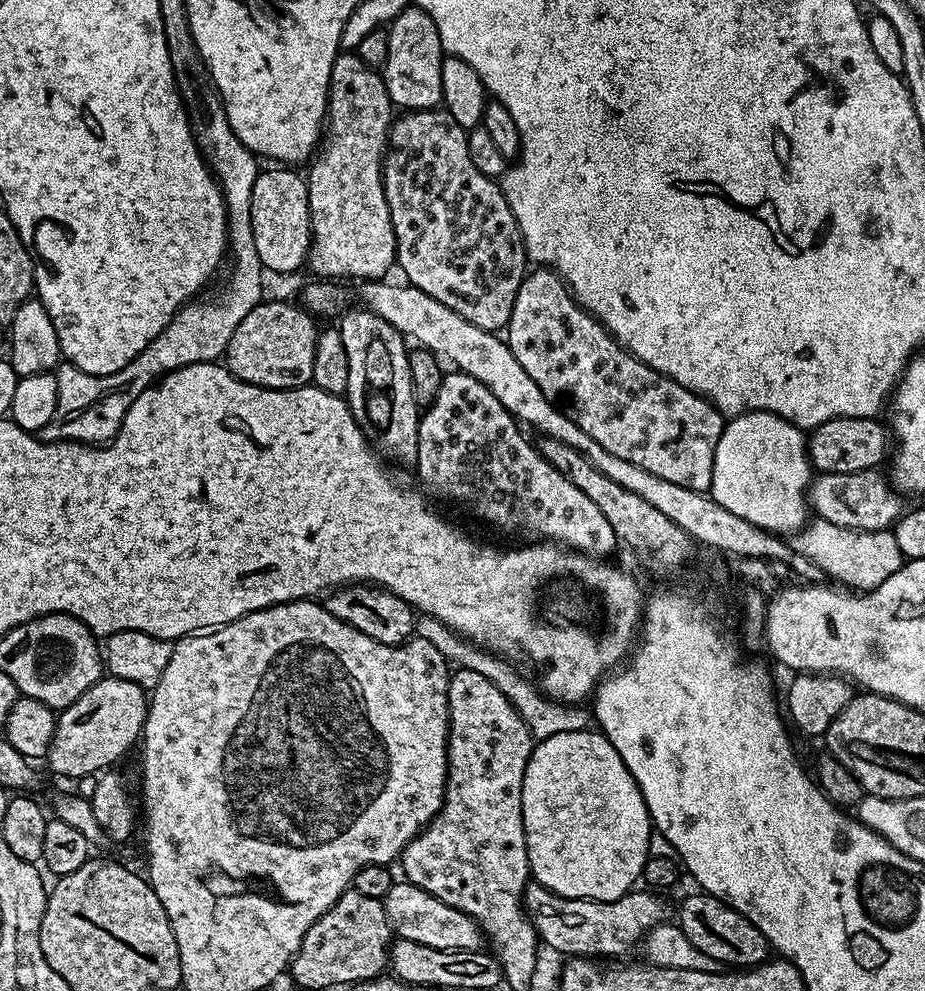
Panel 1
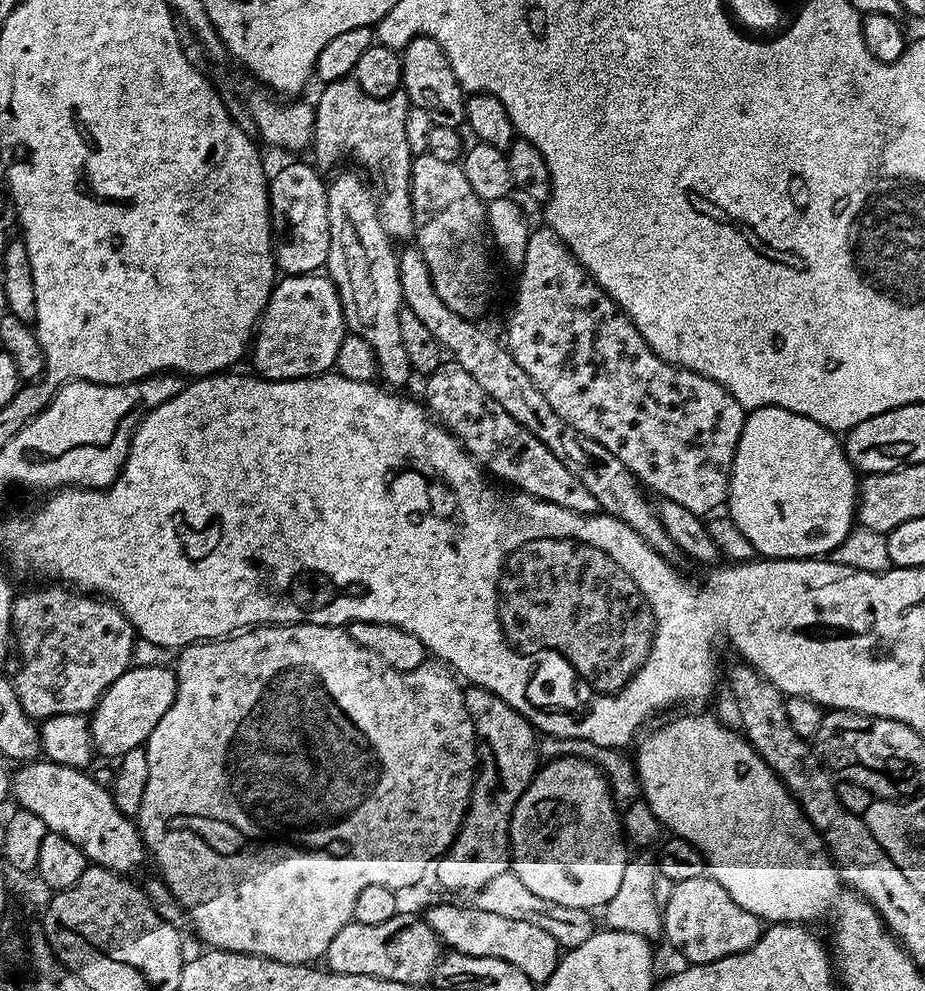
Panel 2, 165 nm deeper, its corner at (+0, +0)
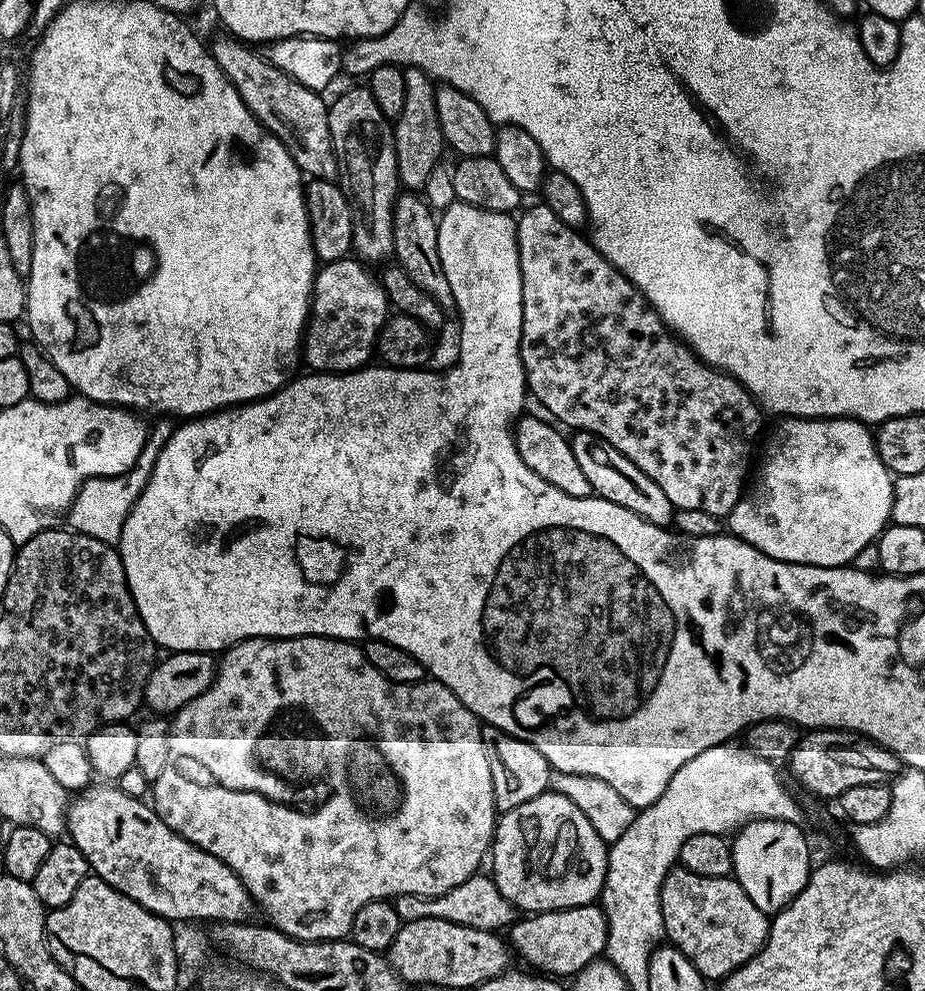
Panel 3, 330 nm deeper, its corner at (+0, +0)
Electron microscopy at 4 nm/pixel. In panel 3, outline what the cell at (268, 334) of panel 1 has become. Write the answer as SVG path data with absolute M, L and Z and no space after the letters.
M356 258L329 260L319 265L312 287L312 307L308 309L308 327L302 341L302 360L305 365L309 364L312 372L355 372L374 356L379 334L390 319L390 305L381 281L375 275L372 277L368 268L371 267Z

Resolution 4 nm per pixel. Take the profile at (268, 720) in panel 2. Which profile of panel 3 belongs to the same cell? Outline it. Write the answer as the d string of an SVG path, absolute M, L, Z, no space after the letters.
M256 636L252 640L241 640L219 657L216 679L210 687L175 713L168 737L168 772L188 772L192 780L208 775L208 784L176 784L172 774L158 774L150 788L150 800L162 822L194 846L226 862L230 870L244 879L259 911L264 911L263 919L296 940L345 939L351 933L354 914L358 914L366 902L406 894L441 896L454 886L462 886L462 882L481 871L480 863L483 860L485 863L496 835L498 809L481 721L445 684L431 678L418 684L396 684L374 670L363 651L346 640L332 640L328 636Z

